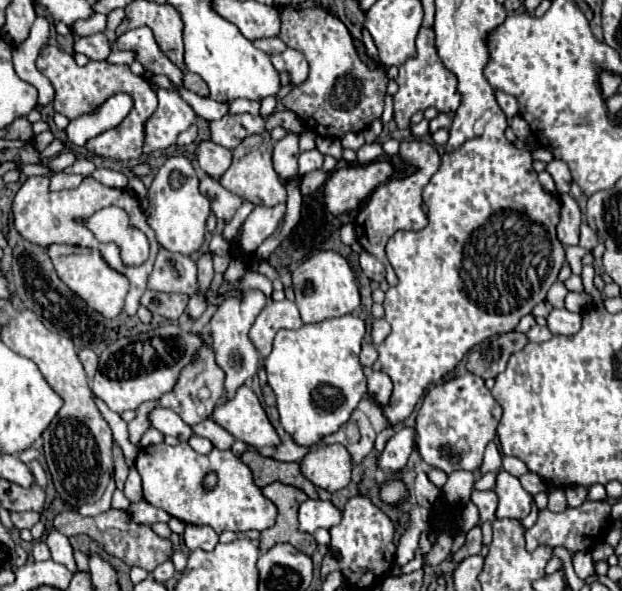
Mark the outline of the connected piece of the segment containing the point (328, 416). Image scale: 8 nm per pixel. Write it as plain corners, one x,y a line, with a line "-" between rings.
345,314
339,318
321,320
317,324
303,324
299,330
279,330
273,342
273,352
265,360
267,382
275,392
281,426
303,446
313,446
321,436
333,434
345,424
359,400
367,394
363,366
359,364
359,350
365,336
365,322
359,316

